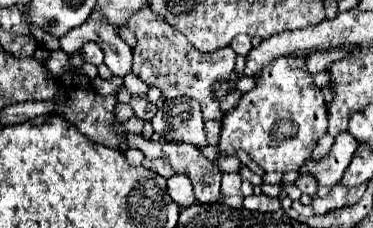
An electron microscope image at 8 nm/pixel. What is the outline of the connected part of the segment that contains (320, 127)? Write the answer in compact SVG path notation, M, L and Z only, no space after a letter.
M276 58L276 60L272 60L272 62L260 72L258 78L260 78L260 80L258 80L258 86L252 88L250 92L246 92L246 94L240 98L240 102L236 104L236 108L232 108L230 112L226 112L226 114L222 116L222 136L220 136L220 144L218 144L220 156L234 156L238 150L244 150L264 172L272 172L272 170L280 170L280 172L298 170L298 168L310 158L310 154L312 154L312 150L314 150L318 138L322 138L322 136L326 134L326 100L324 100L320 88L314 86L312 74L304 72L304 58Z

